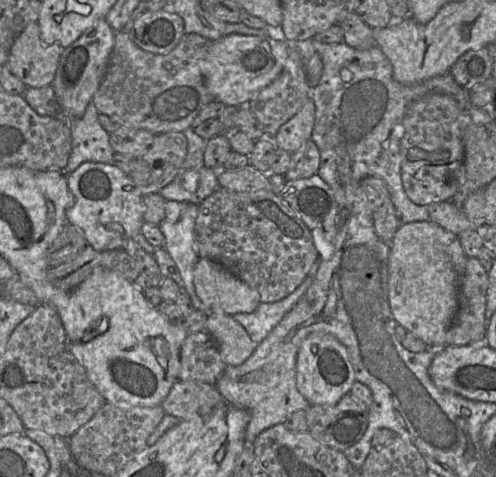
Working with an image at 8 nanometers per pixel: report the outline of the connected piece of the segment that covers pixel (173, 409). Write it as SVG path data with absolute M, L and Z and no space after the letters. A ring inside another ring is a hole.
M176 381L161 406L180 420L209 417L227 402L215 385L199 381Z

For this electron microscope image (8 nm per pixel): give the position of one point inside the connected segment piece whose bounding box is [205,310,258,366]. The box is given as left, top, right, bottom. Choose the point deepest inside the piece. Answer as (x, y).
(235, 345)

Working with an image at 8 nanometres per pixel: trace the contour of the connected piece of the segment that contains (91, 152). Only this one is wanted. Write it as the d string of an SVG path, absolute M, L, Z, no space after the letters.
M91 101L82 117L68 121L72 144L64 169L66 174L72 173L84 162L113 163L115 152L110 144L110 134L101 126L98 115Z

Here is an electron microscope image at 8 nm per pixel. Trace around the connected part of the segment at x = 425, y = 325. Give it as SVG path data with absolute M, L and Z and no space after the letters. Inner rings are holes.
M431 221L399 225L391 243L388 257L388 302L396 322L420 338L429 348L446 347L446 334L459 306L459 280L468 257L457 235Z

